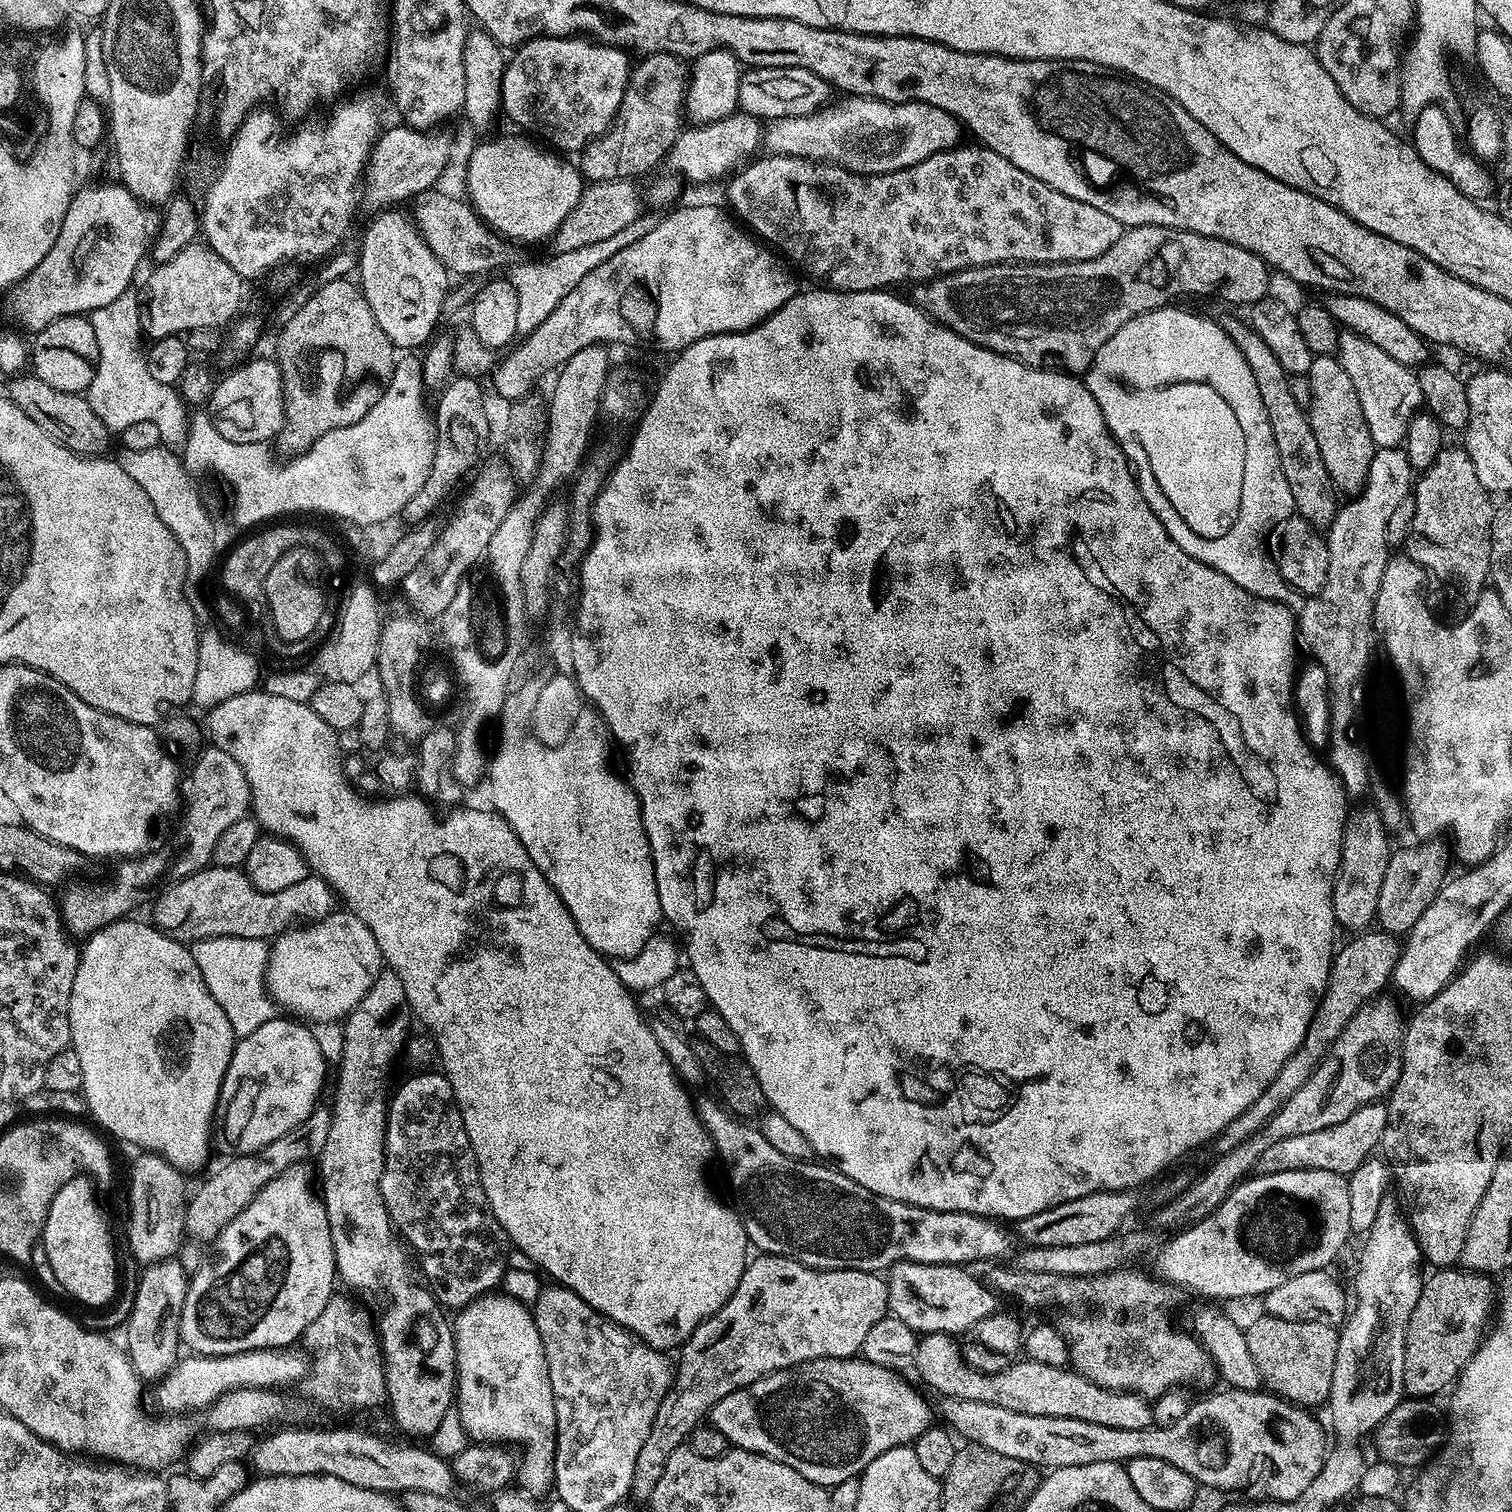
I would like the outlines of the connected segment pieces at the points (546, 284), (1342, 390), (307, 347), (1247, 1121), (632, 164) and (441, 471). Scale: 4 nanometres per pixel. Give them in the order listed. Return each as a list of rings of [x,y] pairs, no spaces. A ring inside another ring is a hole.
[[[650,208],[641,213],[641,216],[634,222],[626,226],[625,230],[618,230],[611,238],[602,238],[601,241],[592,242],[587,246],[580,246],[575,250],[553,253],[550,260],[544,262],[518,262],[514,264],[506,274],[508,284],[514,290],[517,297],[517,325],[516,333],[519,337],[526,337],[538,328],[553,313],[555,306],[574,290],[578,282],[582,280],[594,267],[606,262],[607,258],[612,258],[614,254],[627,246],[638,242],[639,238],[644,238],[650,234],[658,223],[663,219],[664,214],[661,209]]]
[[[1332,354],[1315,355],[1308,377],[1310,379],[1309,420],[1322,453],[1322,462],[1330,474],[1333,485],[1341,493],[1355,494],[1364,487],[1376,447],[1362,415],[1358,394],[1354,391],[1354,382],[1351,381],[1350,374],[1347,374],[1340,360]]]
[[[348,278],[321,284],[309,301],[278,329],[280,333],[276,336],[274,359],[280,367],[284,387],[284,429],[275,437],[274,444],[277,449],[280,447],[288,452],[284,454],[299,454],[323,432],[338,426],[350,426],[365,416],[370,406],[382,398],[398,356],[390,338],[382,334],[382,326],[378,326],[370,310],[370,302],[366,302],[364,293]]]
[[[1365,930],[1353,935],[1352,940],[1344,949],[1337,951],[1332,957],[1332,969],[1328,975],[1328,984],[1324,988],[1324,994],[1320,998],[1320,1003],[1316,1006],[1316,1012],[1312,1016],[1306,1036],[1298,1046],[1298,1050],[1278,1070],[1274,1082],[1266,1086],[1266,1090],[1257,1098],[1253,1104],[1246,1106],[1230,1126],[1226,1126],[1217,1134],[1214,1141],[1217,1153],[1234,1150],[1234,1146],[1245,1144],[1246,1141],[1270,1118],[1278,1114],[1278,1110],[1294,1095],[1301,1086],[1306,1086],[1310,1074],[1324,1060],[1324,1056],[1332,1048],[1332,1043],[1342,1034],[1342,1030],[1352,1021],[1354,1014],[1359,1008],[1365,1007],[1377,995],[1376,992],[1385,983],[1389,983],[1392,977],[1394,966],[1400,957],[1402,947],[1401,941],[1393,933],[1381,932],[1379,930]]]
[[[654,52],[643,57],[640,65],[631,69],[628,77],[628,88],[624,91],[616,116],[612,124],[596,139],[586,145],[579,153],[578,169],[585,181],[626,180],[637,178],[642,172],[648,171],[656,163],[665,159],[666,153],[672,148],[672,143],[682,131],[682,109],[684,106],[684,90],[686,87],[686,68],[681,57],[672,56],[668,52]]]
[[[457,375],[453,377],[448,384],[441,389],[441,392],[432,410],[432,420],[434,423],[434,437],[432,440],[432,457],[429,460],[429,468],[427,478],[425,478],[422,486],[419,487],[418,493],[410,498],[410,502],[404,507],[402,513],[403,519],[410,521],[410,524],[423,523],[427,521],[434,508],[447,496],[454,483],[460,476],[464,475],[466,470],[473,464],[478,450],[482,444],[482,440],[488,430],[488,416],[482,398],[482,390],[480,383],[475,377]]]

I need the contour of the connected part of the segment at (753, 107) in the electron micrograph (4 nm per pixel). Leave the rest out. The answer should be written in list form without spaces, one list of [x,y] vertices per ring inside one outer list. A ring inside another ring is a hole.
[[[798,66],[789,68],[754,68],[745,71],[738,86],[737,105],[739,111],[746,112],[764,122],[771,122],[787,116],[805,116],[820,111],[833,99],[832,85],[818,78],[818,74],[810,74],[810,70],[802,70]]]

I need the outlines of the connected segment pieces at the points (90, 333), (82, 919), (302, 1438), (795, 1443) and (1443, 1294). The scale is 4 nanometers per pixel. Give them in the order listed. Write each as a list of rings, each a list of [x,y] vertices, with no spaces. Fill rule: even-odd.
[[[87,315],[58,318],[50,322],[50,326],[35,333],[31,339],[30,368],[35,376],[42,378],[42,382],[49,386],[54,386],[54,390],[87,393],[95,378],[99,360],[97,339]]]
[[[156,856],[153,860],[140,858],[135,862],[124,862],[116,872],[116,884],[104,884],[101,888],[68,888],[63,889],[64,897],[59,897],[58,907],[64,917],[64,927],[76,938],[87,938],[102,926],[112,924],[115,920],[123,920],[140,904],[140,891],[144,884],[160,876],[168,868],[168,860],[164,856]]]
[[[280,1426],[264,1434],[269,1436],[257,1439],[250,1453],[251,1471],[260,1476],[333,1476],[366,1490],[389,1494],[425,1492],[451,1496],[452,1487],[457,1487],[451,1463],[427,1447],[415,1448],[412,1444],[383,1440],[356,1428],[308,1427]]]
[[[849,1358],[847,1360],[811,1360],[810,1362],[799,1364],[793,1368],[771,1372],[768,1376],[761,1378],[761,1380],[755,1380],[754,1383],[747,1384],[745,1388],[739,1388],[730,1394],[726,1394],[726,1398],[722,1398],[713,1406],[710,1413],[710,1423],[713,1428],[722,1430],[722,1434],[726,1434],[729,1445],[731,1445],[733,1449],[741,1452],[757,1452],[763,1456],[774,1458],[778,1462],[782,1462],[786,1466],[798,1470],[798,1474],[802,1474],[802,1478],[810,1478],[810,1482],[821,1484],[823,1488],[831,1490],[838,1483],[842,1483],[851,1477],[859,1477],[864,1468],[870,1466],[870,1462],[874,1462],[874,1458],[878,1458],[878,1454],[882,1454],[891,1448],[911,1445],[926,1429],[933,1427],[933,1405],[931,1408],[931,1406],[928,1405],[927,1402],[924,1401],[900,1376],[903,1375],[897,1374],[893,1369],[871,1364],[868,1360],[863,1358]]]
[[[1460,1266],[1441,1268],[1433,1273],[1425,1279],[1406,1326],[1404,1391],[1412,1398],[1436,1398],[1444,1387],[1455,1385],[1466,1362],[1470,1362],[1480,1348],[1498,1304],[1491,1275],[1469,1272]]]

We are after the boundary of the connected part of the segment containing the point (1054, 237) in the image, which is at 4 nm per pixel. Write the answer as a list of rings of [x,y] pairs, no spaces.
[[[964,142],[955,148],[943,148],[941,152],[934,152],[917,164],[878,176],[852,172],[848,168],[841,168],[838,164],[806,160],[803,156],[764,154],[761,160],[753,159],[751,163],[741,167],[731,177],[733,180],[728,184],[729,205],[727,204],[727,207],[761,241],[767,242],[773,249],[781,248],[810,279],[820,283],[817,285],[837,292],[875,292],[896,286],[892,284],[910,283],[909,285],[915,286],[939,276],[949,276],[958,270],[977,268],[987,264],[1065,264],[1071,260],[1089,260],[1098,258],[1098,254],[1106,254],[1106,250],[1110,250],[1110,246],[1114,246],[1114,242],[1118,242],[1120,235],[1126,231],[1125,225],[1120,224],[1118,218],[1110,218],[1110,214],[1098,210],[1098,206],[1086,206],[1086,202],[1078,202],[1074,198],[1046,186],[1046,182],[1038,182],[1038,178],[1030,178],[1030,174],[1026,174],[1026,170],[1018,170],[1018,166],[1014,166],[1014,162],[1006,162],[1006,158],[1002,158],[1002,154],[983,147],[979,143],[971,143]]]

